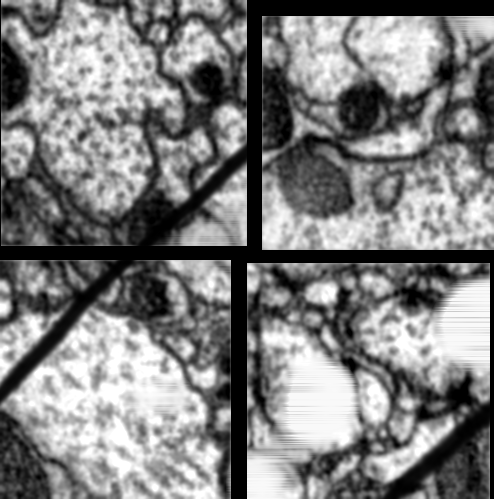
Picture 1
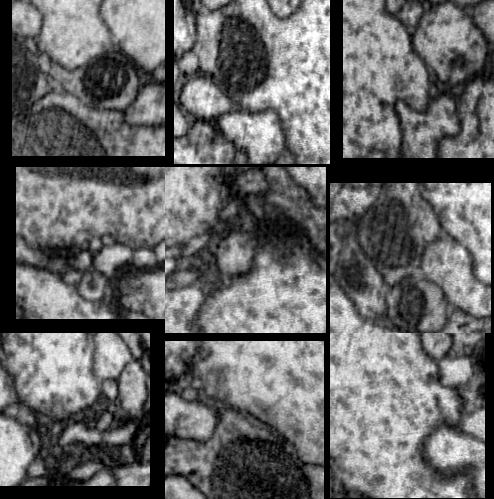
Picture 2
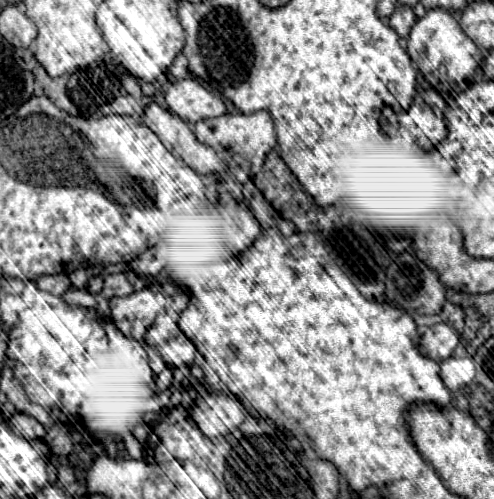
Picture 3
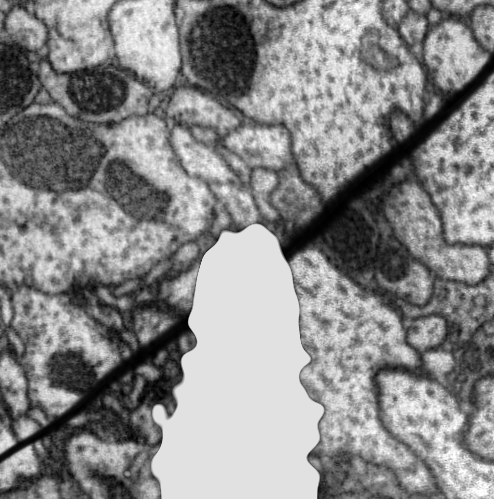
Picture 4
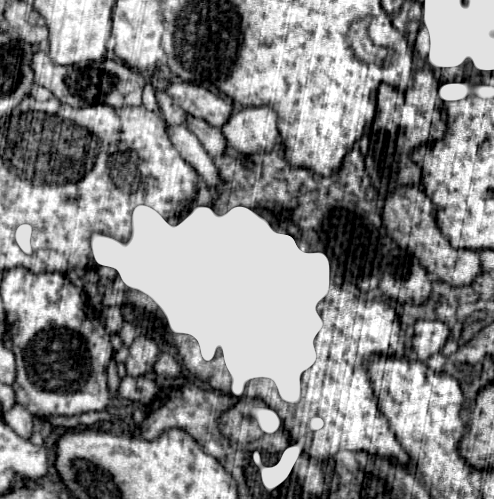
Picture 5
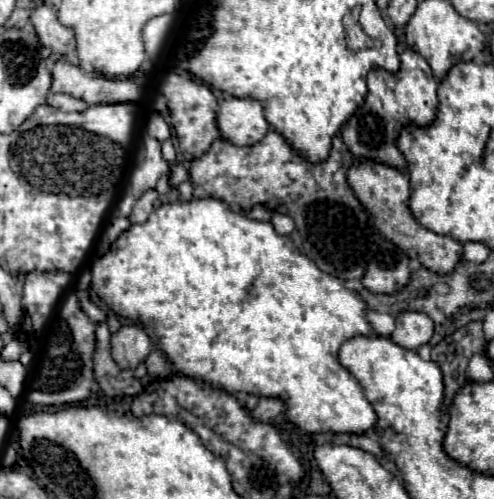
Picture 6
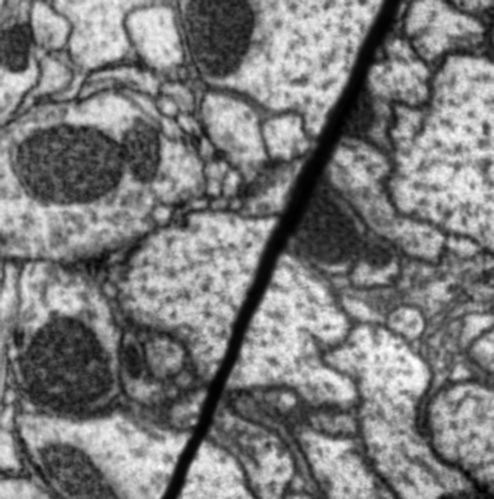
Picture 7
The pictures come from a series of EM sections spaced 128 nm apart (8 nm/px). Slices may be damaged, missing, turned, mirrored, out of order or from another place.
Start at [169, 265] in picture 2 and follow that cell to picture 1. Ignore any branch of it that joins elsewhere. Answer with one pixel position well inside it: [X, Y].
[441, 284]

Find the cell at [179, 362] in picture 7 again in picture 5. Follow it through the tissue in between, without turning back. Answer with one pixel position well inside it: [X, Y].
[143, 353]

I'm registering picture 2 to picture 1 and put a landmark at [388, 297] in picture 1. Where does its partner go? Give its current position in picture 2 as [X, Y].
[152, 261]

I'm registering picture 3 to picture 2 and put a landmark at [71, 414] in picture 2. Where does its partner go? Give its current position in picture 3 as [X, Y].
[86, 428]

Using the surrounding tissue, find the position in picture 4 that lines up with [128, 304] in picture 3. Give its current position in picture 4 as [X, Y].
[143, 321]

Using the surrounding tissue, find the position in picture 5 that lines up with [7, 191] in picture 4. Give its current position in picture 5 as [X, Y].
[2, 185]

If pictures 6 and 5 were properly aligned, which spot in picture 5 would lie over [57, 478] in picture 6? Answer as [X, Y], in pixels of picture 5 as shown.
[72, 485]

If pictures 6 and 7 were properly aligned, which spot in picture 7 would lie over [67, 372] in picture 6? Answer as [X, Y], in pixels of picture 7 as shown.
[96, 386]

